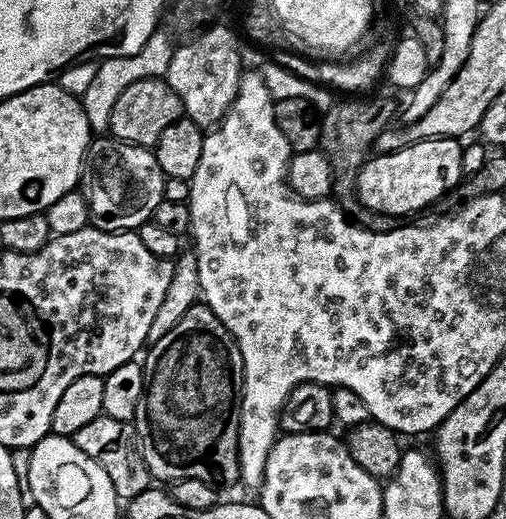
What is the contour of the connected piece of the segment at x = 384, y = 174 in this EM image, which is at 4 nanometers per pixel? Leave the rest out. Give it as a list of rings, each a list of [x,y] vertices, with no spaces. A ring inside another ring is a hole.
[[[426,138],[399,150],[367,157],[358,173],[359,202],[378,213],[393,216],[414,214],[425,206],[433,207],[464,178],[462,148],[463,143],[457,138]]]

